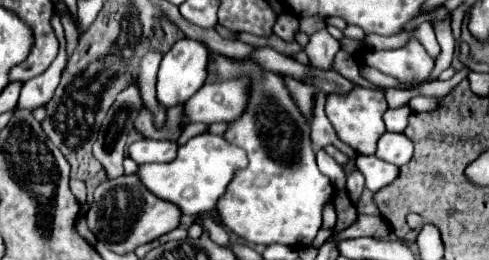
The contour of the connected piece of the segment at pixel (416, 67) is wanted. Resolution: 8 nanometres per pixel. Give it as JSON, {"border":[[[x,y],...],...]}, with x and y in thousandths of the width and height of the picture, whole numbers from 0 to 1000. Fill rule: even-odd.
{"border":[[[851,150],[802,196],[748,196],[740,212],[740,242],[802,288],[826,327],[859,327],[875,312],[888,265],[888,227]]]}

